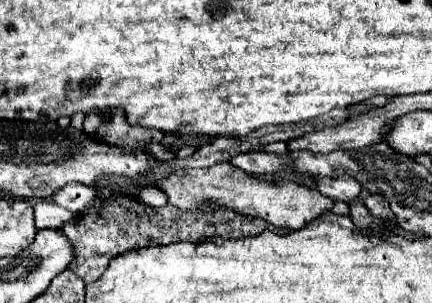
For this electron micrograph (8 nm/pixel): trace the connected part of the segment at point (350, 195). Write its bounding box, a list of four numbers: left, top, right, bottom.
[314,175,362,203]

